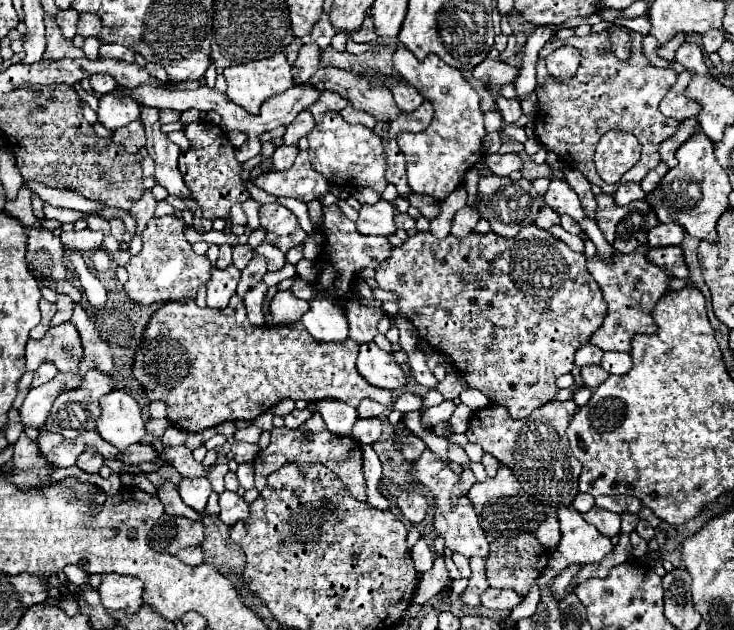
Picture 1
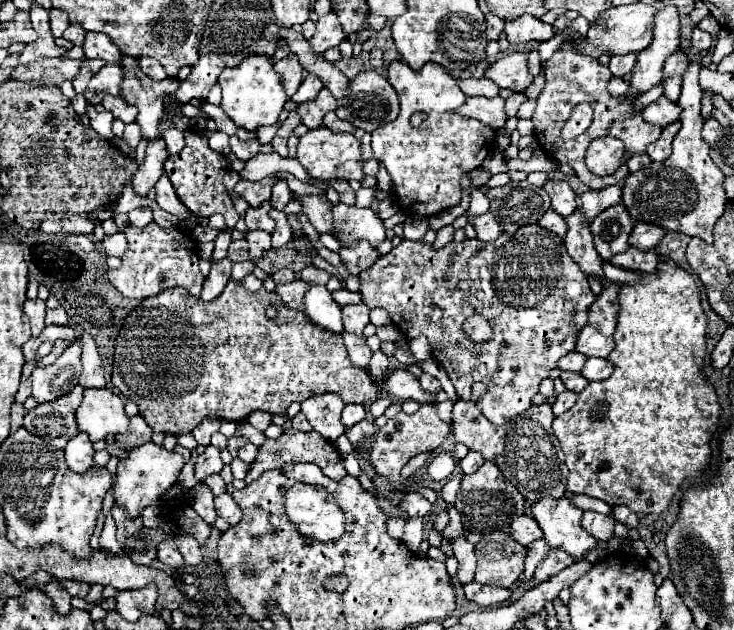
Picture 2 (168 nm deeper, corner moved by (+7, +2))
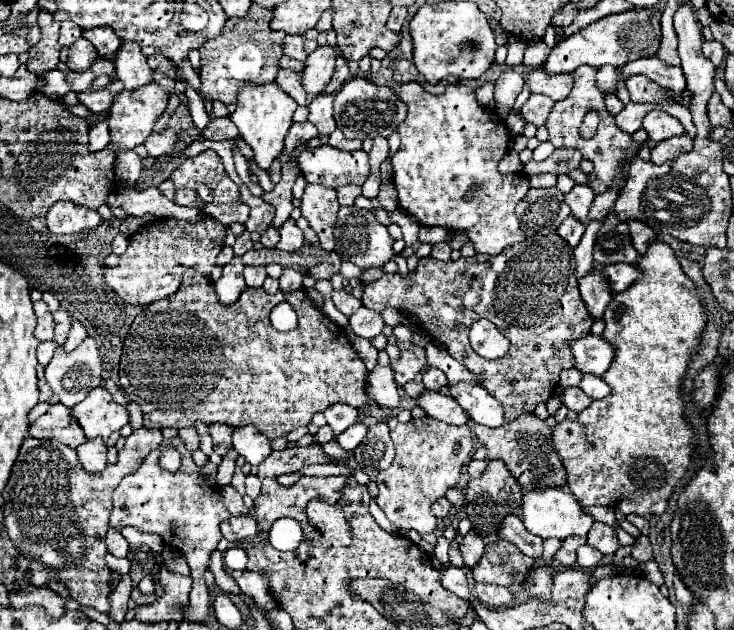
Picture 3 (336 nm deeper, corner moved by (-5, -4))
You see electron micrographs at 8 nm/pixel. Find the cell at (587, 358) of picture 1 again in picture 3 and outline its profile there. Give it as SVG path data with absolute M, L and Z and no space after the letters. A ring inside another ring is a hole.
M568 368L568 370L562 370L560 372L560 388L570 388L570 386L578 386L580 384L580 378L582 374L574 368Z

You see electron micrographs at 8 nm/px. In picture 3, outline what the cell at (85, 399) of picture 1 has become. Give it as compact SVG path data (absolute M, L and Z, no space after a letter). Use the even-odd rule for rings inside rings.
M52 404L46 414L30 424L28 436L42 440L60 440L70 448L78 448L86 440L82 428L70 416L70 408L64 404Z

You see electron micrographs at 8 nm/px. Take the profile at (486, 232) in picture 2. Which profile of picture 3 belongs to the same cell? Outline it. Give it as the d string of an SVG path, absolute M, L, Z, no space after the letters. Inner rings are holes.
M408 82L400 86L400 98L408 106L408 116L398 126L402 142L398 152L390 158L394 168L394 188L398 192L398 208L412 216L412 220L420 226L440 226L464 232L474 244L474 250L480 254L496 256L504 248L522 242L526 236L520 230L514 208L530 190L530 180L526 174L519 172L504 176L496 168L510 144L506 124L502 120L494 120L492 114L476 102L474 88L466 84L450 84L436 96L428 94L418 82ZM470 188L474 188L472 198L464 200Z

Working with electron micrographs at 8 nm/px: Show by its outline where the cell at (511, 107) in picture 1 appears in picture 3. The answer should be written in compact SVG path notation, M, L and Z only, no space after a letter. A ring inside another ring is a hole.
M532 94L528 98L528 102L522 106L522 116L526 122L534 124L534 126L542 126L548 120L548 114L552 112L554 100L544 96L544 94Z

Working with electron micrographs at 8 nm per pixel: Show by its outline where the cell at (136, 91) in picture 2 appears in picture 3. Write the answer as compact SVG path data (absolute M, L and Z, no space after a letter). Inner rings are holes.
M136 42L120 44L120 52L116 52L114 66L126 90L134 90L152 82L152 70L146 64L146 56L140 52L140 46L136 46Z

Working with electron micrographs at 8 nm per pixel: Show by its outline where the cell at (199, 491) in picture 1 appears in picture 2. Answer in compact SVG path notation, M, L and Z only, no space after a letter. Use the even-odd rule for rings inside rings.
M206 446L206 450L202 454L198 454L198 458L196 458L194 476L196 476L198 482L204 482L210 474L220 472L222 466L224 466L224 462L220 458L220 450L214 448L214 446Z

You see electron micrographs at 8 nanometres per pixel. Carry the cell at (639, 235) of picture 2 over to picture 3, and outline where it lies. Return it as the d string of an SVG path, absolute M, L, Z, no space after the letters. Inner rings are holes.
M628 222L628 228L630 228L630 238L632 238L632 244L634 248L638 250L638 254L644 254L648 250L648 242L654 240L654 230L650 226L646 226L644 222Z

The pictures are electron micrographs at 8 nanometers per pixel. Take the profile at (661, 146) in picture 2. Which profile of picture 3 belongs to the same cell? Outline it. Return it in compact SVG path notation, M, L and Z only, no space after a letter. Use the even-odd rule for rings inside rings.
M688 134L662 140L652 148L652 164L664 164L668 160L674 160L678 154L690 150L692 150L692 138Z

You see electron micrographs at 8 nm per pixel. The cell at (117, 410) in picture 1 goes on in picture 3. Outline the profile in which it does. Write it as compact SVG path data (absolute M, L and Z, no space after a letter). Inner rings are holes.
M104 386L90 390L90 394L72 408L72 416L86 438L108 440L112 432L128 424L128 410L116 404Z

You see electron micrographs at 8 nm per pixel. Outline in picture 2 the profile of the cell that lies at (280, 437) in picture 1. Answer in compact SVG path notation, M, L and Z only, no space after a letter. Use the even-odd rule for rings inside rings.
M294 428L286 430L282 436L274 438L274 440L266 440L260 448L258 448L258 456L256 460L252 462L252 468L248 472L248 476L244 478L246 484L252 484L254 480L258 480L262 476L262 472L266 470L272 470L272 468L278 468L286 462L312 462L312 464L318 464L322 468L322 472L332 478L332 480L342 480L344 476L348 476L344 464L342 464L342 456L340 452L336 450L336 446L328 440L324 440L318 432L298 432Z

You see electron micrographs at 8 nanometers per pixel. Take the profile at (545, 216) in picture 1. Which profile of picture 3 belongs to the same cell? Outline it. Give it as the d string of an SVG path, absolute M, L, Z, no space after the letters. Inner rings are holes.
M568 216L568 218L560 224L560 228L558 228L558 236L564 238L570 248L574 248L574 246L580 242L582 234L584 234L584 224L582 224L580 220L572 218L572 216Z

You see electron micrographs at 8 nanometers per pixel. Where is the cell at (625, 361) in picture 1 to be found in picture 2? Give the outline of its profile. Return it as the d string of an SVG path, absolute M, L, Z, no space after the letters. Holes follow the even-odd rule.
M588 358L582 368L582 376L588 378L590 382L604 380L610 374L612 374L612 364L606 358Z

